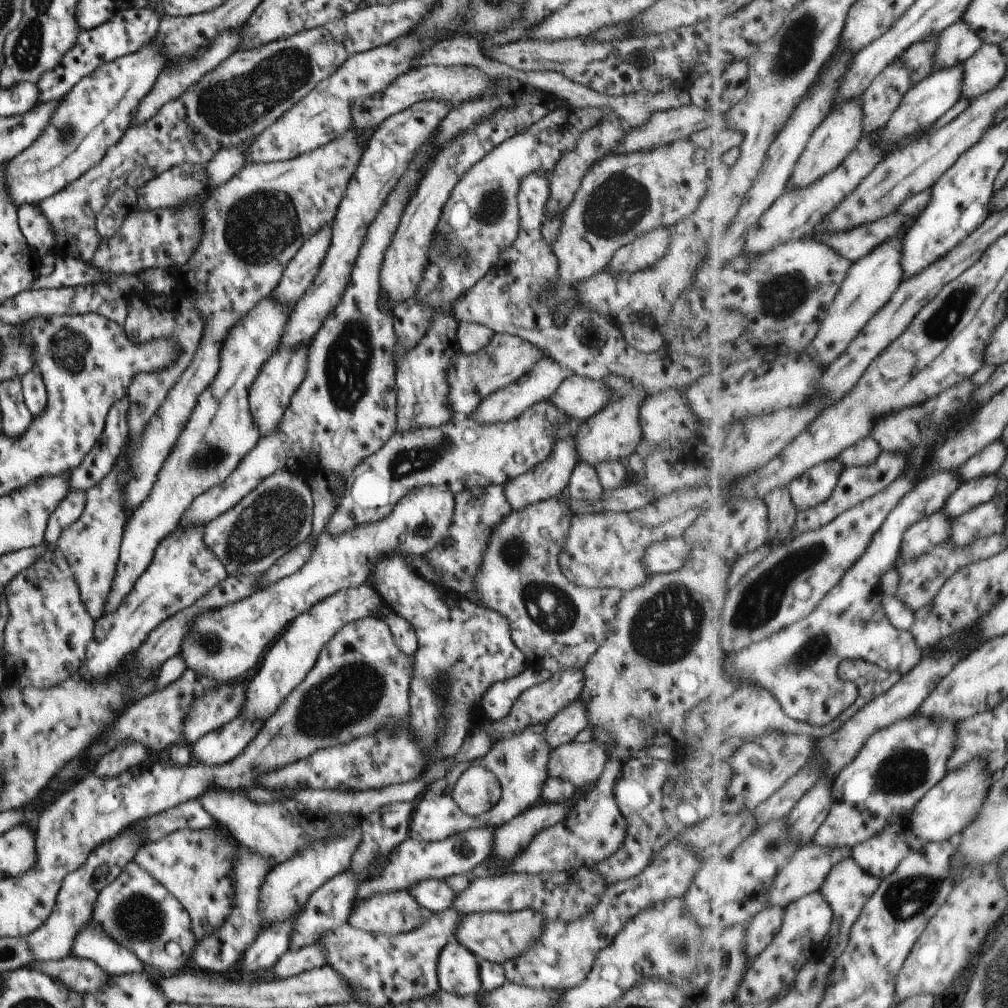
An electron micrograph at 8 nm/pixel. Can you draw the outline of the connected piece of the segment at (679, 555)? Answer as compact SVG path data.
M683 538L665 539L650 544L644 552L642 561L649 574L667 574L679 570L690 554L688 544Z

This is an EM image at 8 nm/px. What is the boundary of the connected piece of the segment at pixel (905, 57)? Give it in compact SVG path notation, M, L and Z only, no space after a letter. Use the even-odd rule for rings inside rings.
M933 33L900 54L900 60L910 72L911 88L916 87L934 72L940 36L939 33Z

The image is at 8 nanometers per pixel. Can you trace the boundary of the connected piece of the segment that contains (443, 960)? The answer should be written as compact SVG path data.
M451 937L440 950L436 975L438 988L447 994L475 994L481 991L479 961Z

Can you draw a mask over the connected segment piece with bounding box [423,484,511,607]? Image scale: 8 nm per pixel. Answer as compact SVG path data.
M502 484L487 485L483 488L471 487L469 490L464 487L461 492L453 494L454 511L446 537L423 556L438 574L441 586L468 598L478 607L485 606L476 593L474 576L480 567L491 531L511 512L502 488Z

